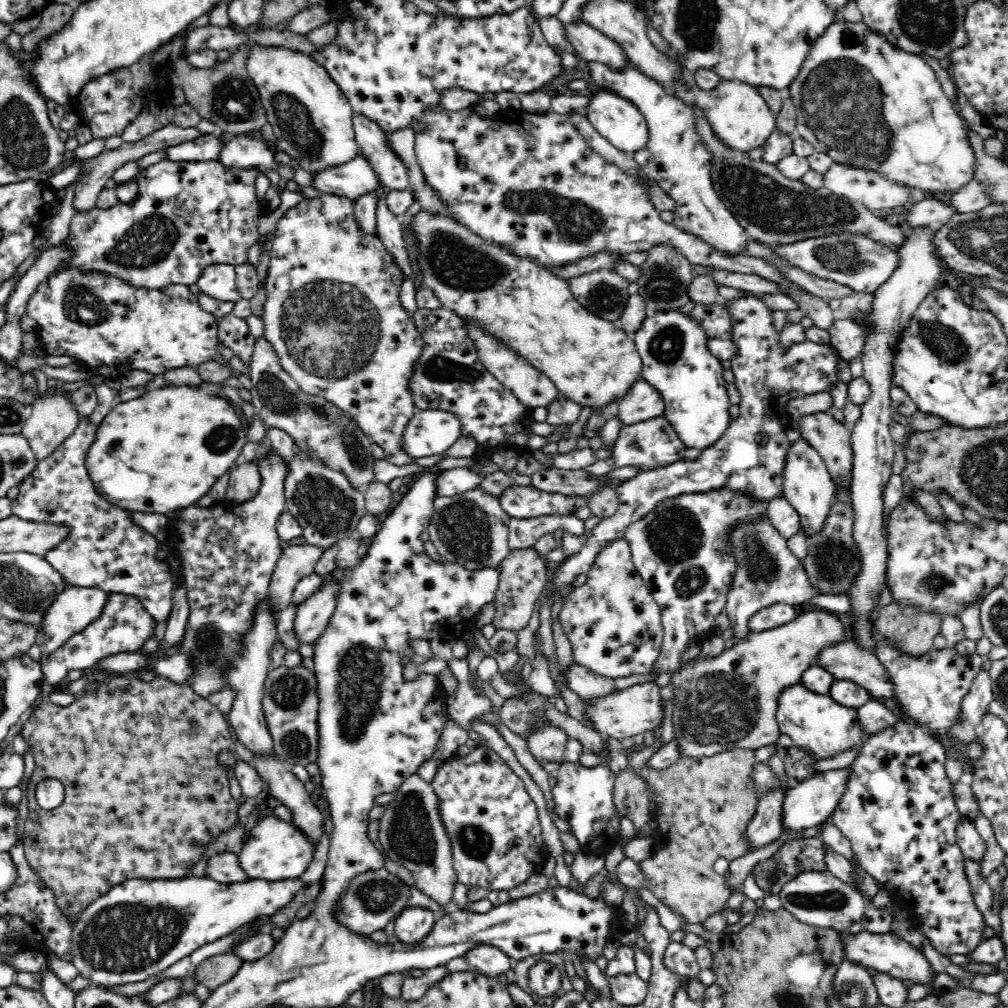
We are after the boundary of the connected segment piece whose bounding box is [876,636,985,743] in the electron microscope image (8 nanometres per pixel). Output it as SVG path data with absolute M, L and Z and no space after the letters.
M878 636L878 662L883 666L884 674L892 689L891 697L882 702L892 712L907 722L922 727L938 743L947 740L950 730L960 724L962 718L962 700L969 691L974 677L982 670L985 658L972 653L970 656L958 656L952 646L938 650L934 647L920 658L910 658L900 654L887 645L886 639Z

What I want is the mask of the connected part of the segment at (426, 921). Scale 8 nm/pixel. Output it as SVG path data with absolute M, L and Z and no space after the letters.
M422 906L404 907L395 918L394 932L400 942L420 942L432 930L437 917L434 911Z

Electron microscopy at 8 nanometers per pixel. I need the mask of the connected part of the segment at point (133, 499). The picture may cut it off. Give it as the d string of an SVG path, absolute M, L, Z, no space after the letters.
M190 385L186 386L170 386L170 388L160 388L160 390L152 390L148 394L144 394L142 398L136 398L136 400L130 400L130 402L122 402L117 404L116 408L106 414L106 418L103 418L100 424L97 426L94 433L94 440L90 443L90 446L86 449L86 473L92 480L94 485L94 491L106 501L108 504L112 504L124 511L128 512L142 512L142 514L163 514L172 515L179 510L184 510L187 507L192 506L200 498L209 492L214 483L226 472L234 461L236 460L242 446L246 444L246 435L244 435L244 428L242 427L243 417L238 411L238 407L229 403L226 397L220 396L218 398L212 398L211 396L204 396L200 392L196 392L197 388Z

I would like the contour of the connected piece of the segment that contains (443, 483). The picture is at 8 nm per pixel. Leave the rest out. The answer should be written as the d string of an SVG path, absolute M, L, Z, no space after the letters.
M450 468L440 471L434 479L434 497L456 496L480 487L481 477L466 468Z

